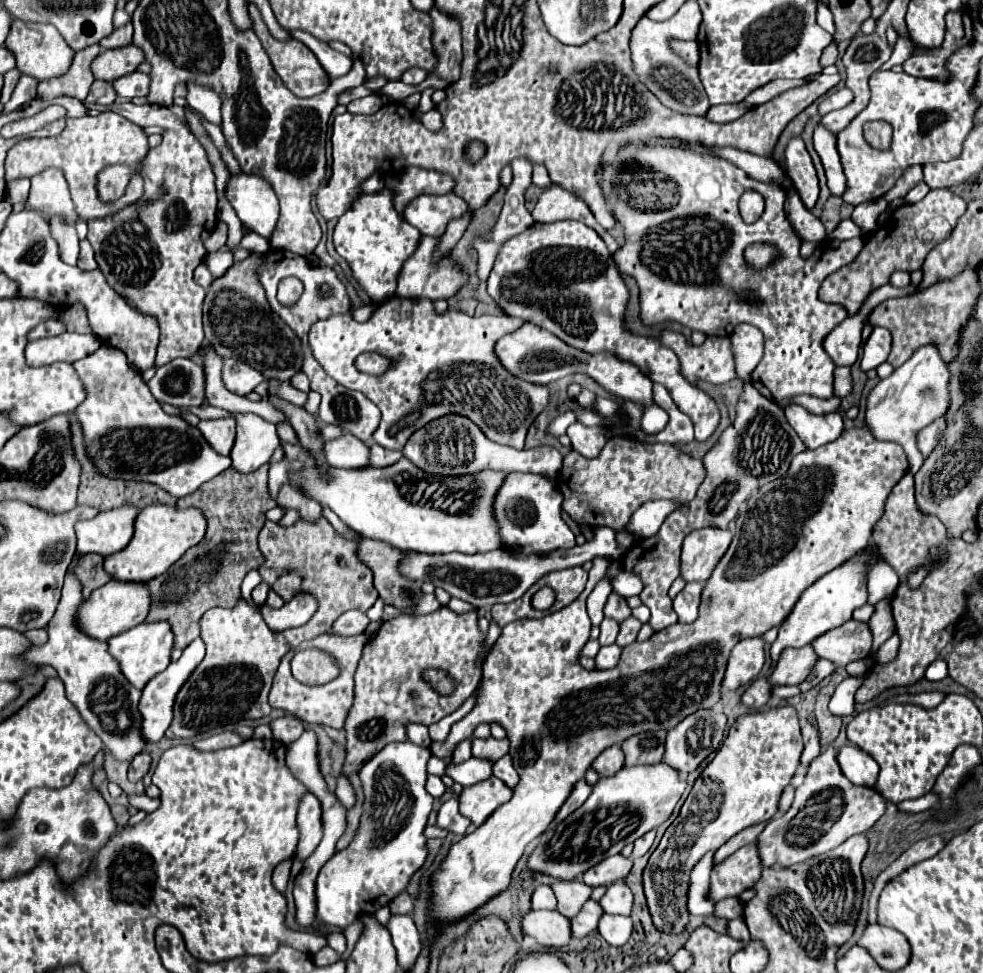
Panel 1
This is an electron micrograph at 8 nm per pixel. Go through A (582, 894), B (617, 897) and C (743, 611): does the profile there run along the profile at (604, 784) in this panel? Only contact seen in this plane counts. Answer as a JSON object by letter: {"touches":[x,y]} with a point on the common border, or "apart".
{"A":{"touches":[568,880]},"B":"apart","C":{"touches":[546,829]}}

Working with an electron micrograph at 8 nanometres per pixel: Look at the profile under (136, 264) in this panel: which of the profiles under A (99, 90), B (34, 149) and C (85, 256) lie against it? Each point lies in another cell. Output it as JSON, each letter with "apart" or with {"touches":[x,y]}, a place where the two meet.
{"A":{"touches":[110,104]},"B":{"touches":[134,201]},"C":{"touches":[93,252]}}

